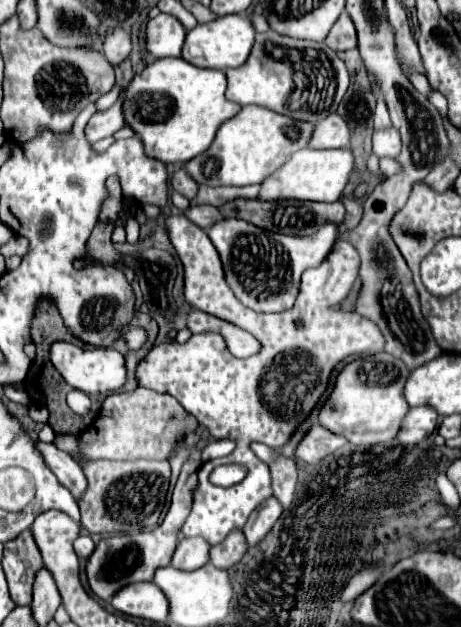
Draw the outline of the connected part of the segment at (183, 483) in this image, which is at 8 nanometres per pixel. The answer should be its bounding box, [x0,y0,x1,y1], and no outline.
[86,461,200,601]

